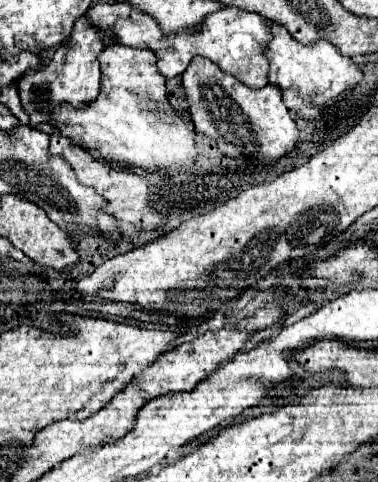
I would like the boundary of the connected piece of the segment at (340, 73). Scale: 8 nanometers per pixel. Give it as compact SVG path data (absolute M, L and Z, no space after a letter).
M274 22L270 24L274 28L274 40L266 50L266 56L270 56L268 78L270 84L280 88L286 108L296 112L300 118L318 120L326 108L330 108L340 96L350 92L350 88L362 80L360 66L352 58L342 56L332 42L318 40L314 44L300 44L286 28Z

